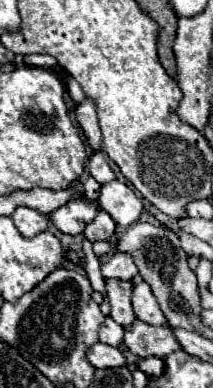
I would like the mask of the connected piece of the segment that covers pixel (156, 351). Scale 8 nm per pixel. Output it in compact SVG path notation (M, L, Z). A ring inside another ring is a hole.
M134 320L128 328L124 328L124 344L128 350L140 358L158 356L166 358L168 354L180 350L180 344L172 336L170 328L150 326L142 320Z

